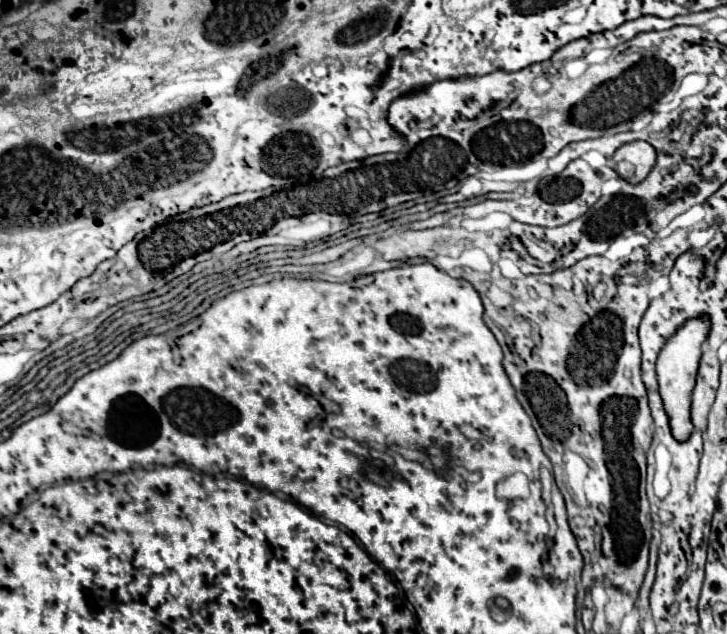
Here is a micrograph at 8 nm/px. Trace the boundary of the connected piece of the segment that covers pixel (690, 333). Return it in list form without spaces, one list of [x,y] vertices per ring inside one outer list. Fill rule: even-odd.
[[[690,319],[688,323],[684,323],[684,327],[680,327],[680,331],[676,331],[676,335],[672,335],[672,339],[664,345],[664,349],[658,355],[656,373],[658,373],[660,397],[664,403],[664,411],[670,419],[672,437],[676,441],[686,441],[694,431],[694,425],[690,421],[690,403],[692,403],[692,389],[696,383],[696,369],[702,355],[702,343],[706,337],[708,337],[708,319]]]

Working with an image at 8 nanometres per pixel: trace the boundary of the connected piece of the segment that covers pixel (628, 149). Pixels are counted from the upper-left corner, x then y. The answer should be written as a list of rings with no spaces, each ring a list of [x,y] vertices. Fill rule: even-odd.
[[[632,141],[632,143],[626,143],[622,145],[614,157],[610,159],[612,167],[616,167],[620,161],[630,161],[634,167],[636,167],[636,173],[632,177],[632,183],[640,183],[642,179],[646,179],[646,175],[650,173],[650,169],[654,167],[656,163],[656,151],[650,143],[646,141]]]

